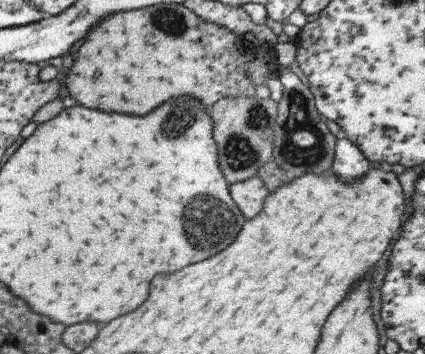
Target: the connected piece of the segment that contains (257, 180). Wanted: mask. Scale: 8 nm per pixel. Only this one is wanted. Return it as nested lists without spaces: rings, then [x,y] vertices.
[[[258,174],[229,185],[229,193],[246,218],[254,218],[262,210],[270,191]]]

